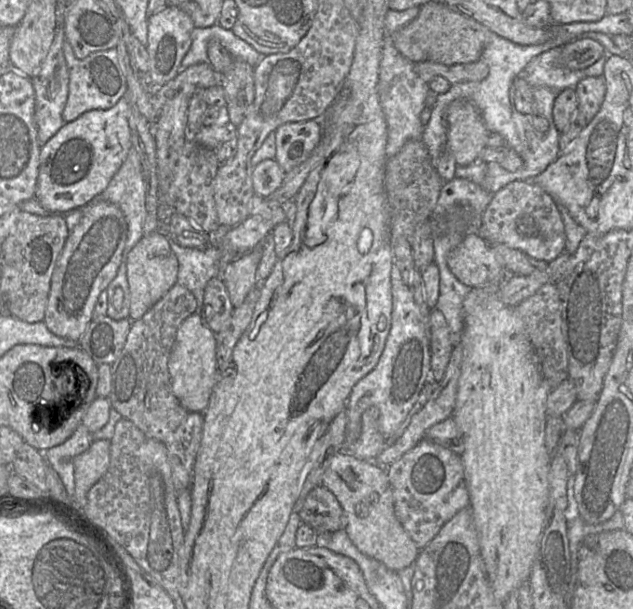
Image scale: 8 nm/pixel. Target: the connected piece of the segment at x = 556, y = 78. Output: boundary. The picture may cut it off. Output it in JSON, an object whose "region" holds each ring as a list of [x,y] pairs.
{"region":[[[562,47],[551,49],[535,57],[519,75],[533,87],[549,87],[557,92],[574,88],[586,77],[603,76],[604,64],[612,54],[605,54],[588,68],[570,70],[560,63]]]}

